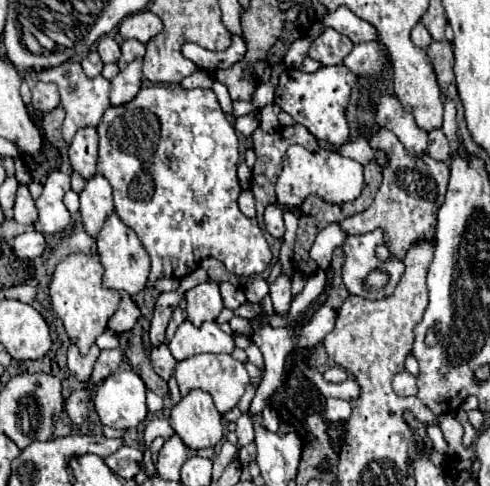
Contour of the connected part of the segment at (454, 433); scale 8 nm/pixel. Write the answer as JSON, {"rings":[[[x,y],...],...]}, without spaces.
{"rings":[[[446,415],[446,419],[440,423],[440,429],[450,445],[450,455],[452,457],[464,457],[464,459],[472,459],[470,451],[462,445],[462,435],[464,435],[464,429],[462,425],[452,417],[452,415]]]}

